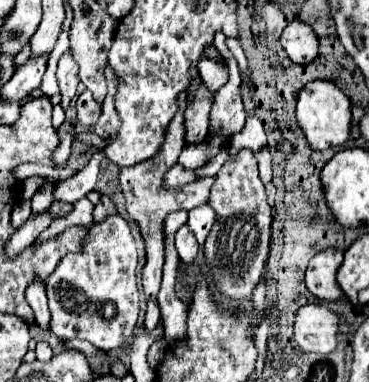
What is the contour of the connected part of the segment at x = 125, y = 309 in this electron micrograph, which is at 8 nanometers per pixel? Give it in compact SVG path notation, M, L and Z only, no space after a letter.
M116 214L90 224L90 238L86 238L82 252L62 258L54 274L46 278L50 330L60 340L90 340L100 350L122 346L134 332L140 312L136 264L138 254L134 238L122 216Z

